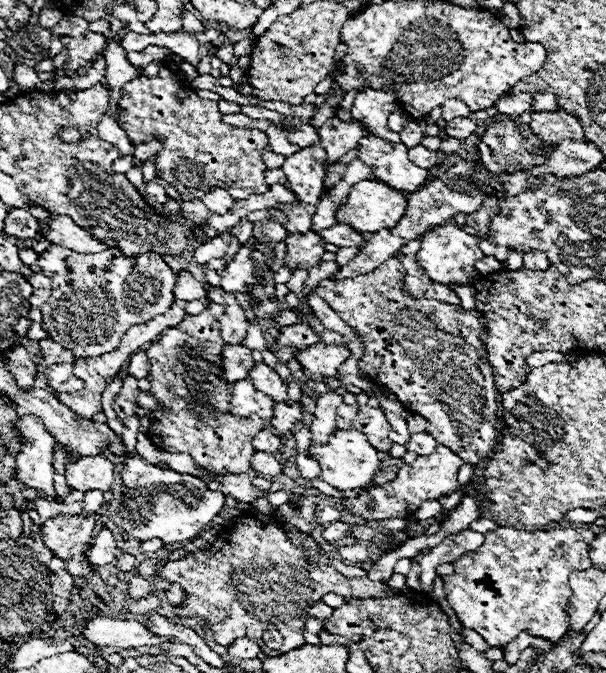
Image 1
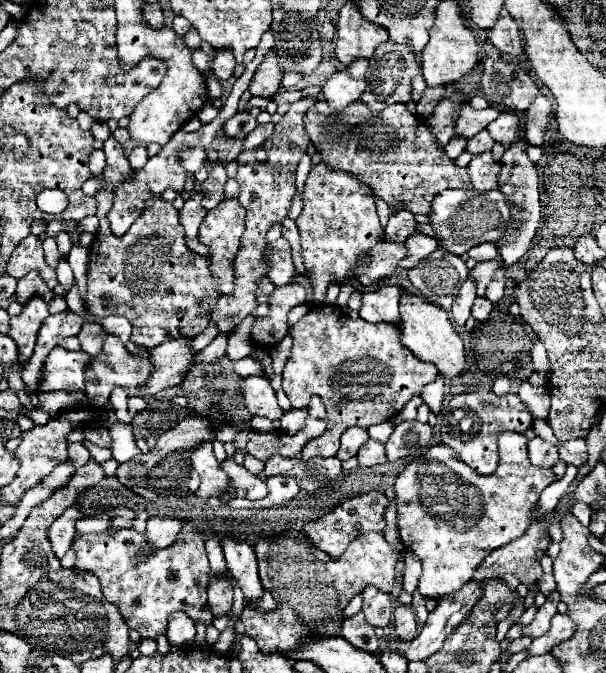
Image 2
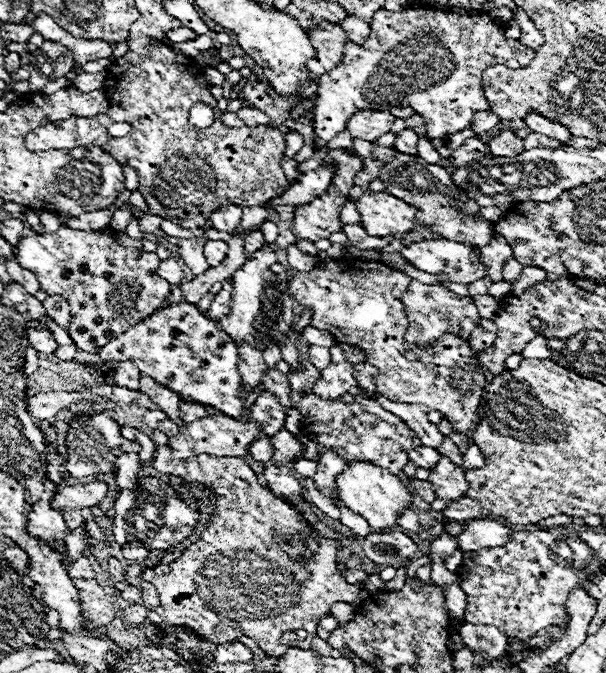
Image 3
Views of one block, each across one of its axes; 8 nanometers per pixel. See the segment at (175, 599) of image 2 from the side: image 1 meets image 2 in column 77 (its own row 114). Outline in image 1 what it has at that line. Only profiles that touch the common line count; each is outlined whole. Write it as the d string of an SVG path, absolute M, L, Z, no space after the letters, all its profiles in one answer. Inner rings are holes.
M560 110L558 114L554 112L540 112L532 114L530 122L532 132L542 138L546 144L556 144L562 138L572 138L574 142L584 142L584 130L580 126L580 120L576 120L572 114L566 114Z

